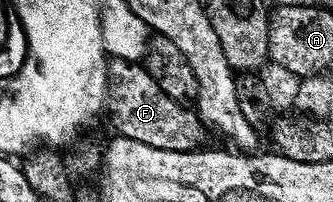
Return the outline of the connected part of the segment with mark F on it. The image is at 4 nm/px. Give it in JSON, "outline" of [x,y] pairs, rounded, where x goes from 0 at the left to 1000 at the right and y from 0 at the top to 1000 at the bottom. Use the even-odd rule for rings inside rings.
{"outline":[[[390,287],[333,292],[321,322],[321,525],[333,609],[375,688],[459,718],[459,738],[580,748],[601,723],[616,614],[571,525],[520,500],[508,460],[483,460],[483,421],[447,381],[438,327]]]}

